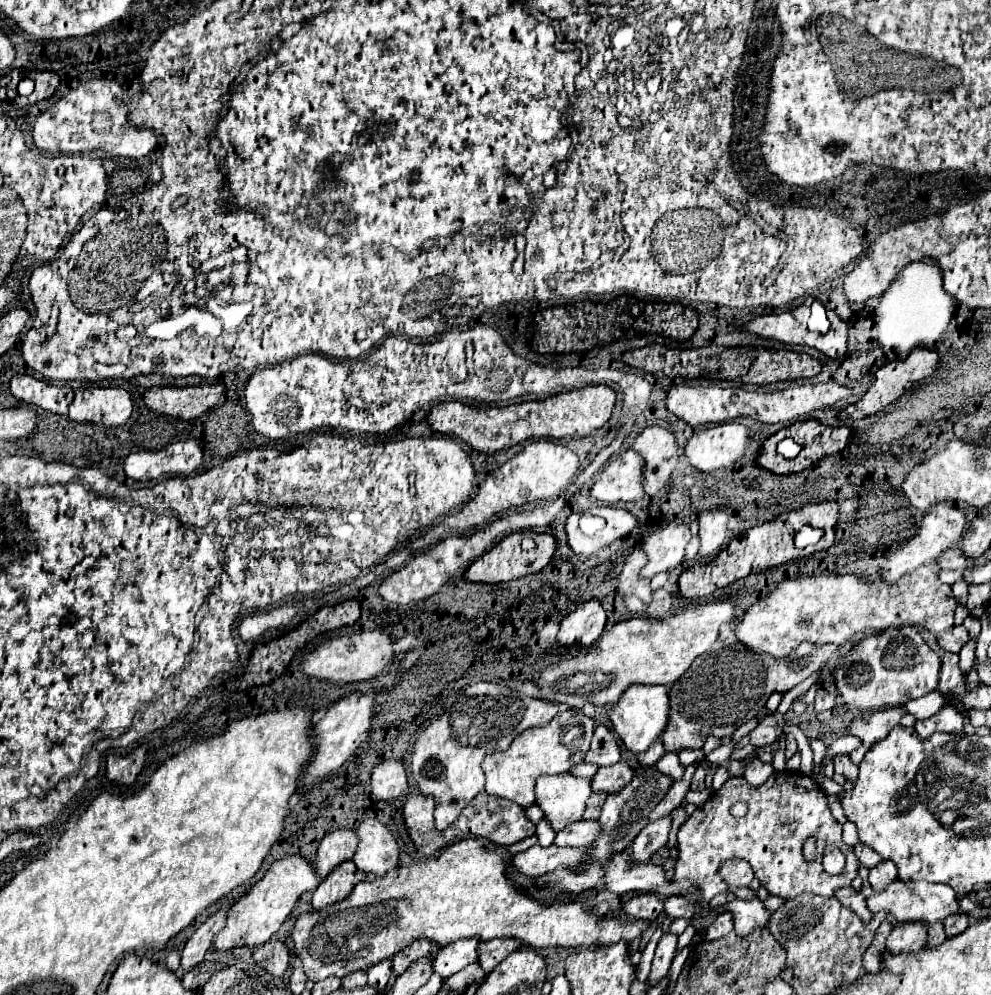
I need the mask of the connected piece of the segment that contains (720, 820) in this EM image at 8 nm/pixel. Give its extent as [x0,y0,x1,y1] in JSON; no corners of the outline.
[665,772,859,920]

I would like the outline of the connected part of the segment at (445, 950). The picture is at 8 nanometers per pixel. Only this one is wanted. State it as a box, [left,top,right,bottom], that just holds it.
[435,938,479,978]

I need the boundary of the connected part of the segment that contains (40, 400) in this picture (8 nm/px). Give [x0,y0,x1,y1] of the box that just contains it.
[11,374,73,414]

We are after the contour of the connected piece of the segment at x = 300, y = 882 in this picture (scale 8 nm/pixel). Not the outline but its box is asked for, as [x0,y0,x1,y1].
[213,856,319,950]

